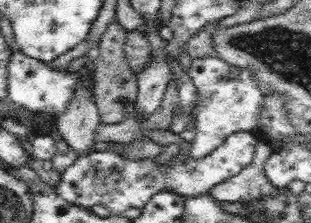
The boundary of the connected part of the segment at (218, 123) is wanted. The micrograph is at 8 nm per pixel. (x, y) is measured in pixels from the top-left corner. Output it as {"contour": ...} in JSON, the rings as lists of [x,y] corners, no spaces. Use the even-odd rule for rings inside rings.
{"contour":[[[219,56],[217,58],[191,58],[188,74],[198,92],[198,103],[196,104],[196,113],[193,130],[195,138],[191,143],[189,156],[193,159],[203,158],[213,149],[221,146],[225,139],[233,132],[242,130],[243,132],[254,131],[259,126],[259,110],[263,108],[263,92],[257,86],[254,74],[244,68],[233,66],[225,62]]]}

